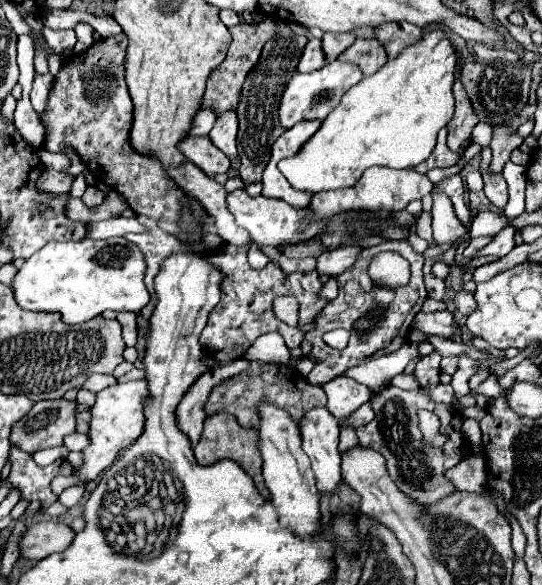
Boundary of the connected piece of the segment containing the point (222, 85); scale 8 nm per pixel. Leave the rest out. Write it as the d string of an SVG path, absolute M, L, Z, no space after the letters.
M265 18L261 24L257 26L251 26L247 22L241 22L233 28L229 28L231 36L233 36L233 42L231 42L231 48L229 48L229 54L227 58L221 62L221 66L217 66L217 70L213 70L213 74L209 76L207 80L207 88L205 88L205 96L203 96L203 108L209 108L213 106L219 112L225 112L225 110L235 110L237 104L239 104L239 90L241 90L241 84L245 82L245 76L247 72L255 66L255 62L259 60L259 54L261 54L261 48L263 44L275 34L275 22L271 18Z

